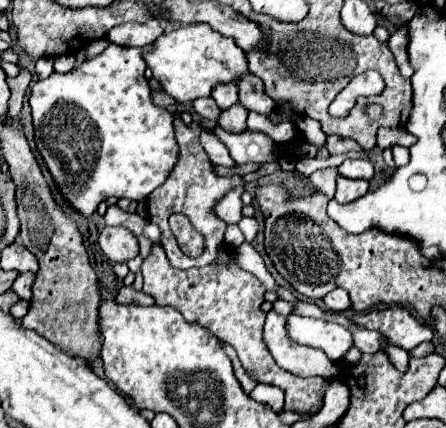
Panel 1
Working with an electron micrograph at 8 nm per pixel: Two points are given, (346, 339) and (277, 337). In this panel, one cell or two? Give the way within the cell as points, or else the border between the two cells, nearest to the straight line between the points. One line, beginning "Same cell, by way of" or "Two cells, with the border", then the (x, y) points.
Two cells, with the border (288, 317), (288, 333), (290, 333), (290, 337), (295, 342), (305, 346), (312, 346), (313, 348), (320, 348), (332, 363), (339, 364)

